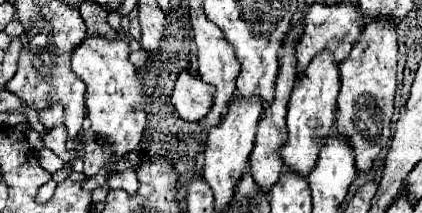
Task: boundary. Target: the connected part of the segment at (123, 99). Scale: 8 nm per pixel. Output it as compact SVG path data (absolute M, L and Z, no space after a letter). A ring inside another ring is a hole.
M88 37L84 43L74 51L72 55L72 71L84 81L86 85L86 107L88 107L88 119L92 121L90 129L84 133L86 145L84 145L84 173L86 177L94 177L102 167L108 165L108 161L114 157L114 161L120 161L126 153L134 151L136 145L142 141L144 127L146 127L146 111L144 111L144 93L138 79L136 67L128 59L130 47L128 43L116 39L108 41L104 37ZM96 139L102 139L104 143L96 143Z

